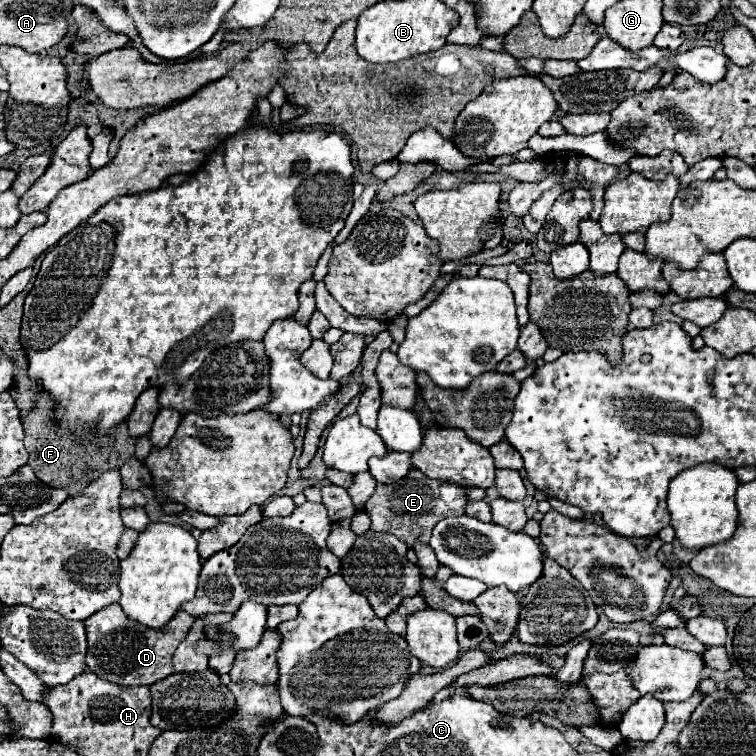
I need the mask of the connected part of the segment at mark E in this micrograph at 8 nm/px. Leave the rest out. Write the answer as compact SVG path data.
M412 468L408 476L394 484L378 484L376 492L370 496L370 500L364 506L364 512L370 516L372 526L370 530L374 532L388 532L394 534L396 538L402 538L408 548L412 548L418 540L428 544L432 528L452 516L462 516L464 508L468 502L468 494L464 486L458 484L446 484L428 478L420 470Z

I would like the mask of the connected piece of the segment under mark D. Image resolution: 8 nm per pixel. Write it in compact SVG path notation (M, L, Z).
M110 604L108 608L102 608L102 612L96 612L96 616L90 616L84 622L88 634L86 664L96 676L100 676L106 682L114 682L120 686L154 684L156 680L174 674L172 654L178 648L178 644L188 636L192 624L194 618L188 612L178 610L170 624L166 624L160 630L152 630L130 620L122 612L120 604Z

